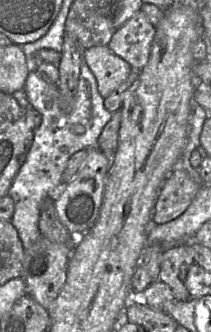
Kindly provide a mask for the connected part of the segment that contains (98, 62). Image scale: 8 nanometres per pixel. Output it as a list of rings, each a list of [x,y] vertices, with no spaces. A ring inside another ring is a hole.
[[[95,46],[84,51],[84,61],[93,72],[98,91],[108,97],[129,77],[131,65],[116,55],[108,46]]]

